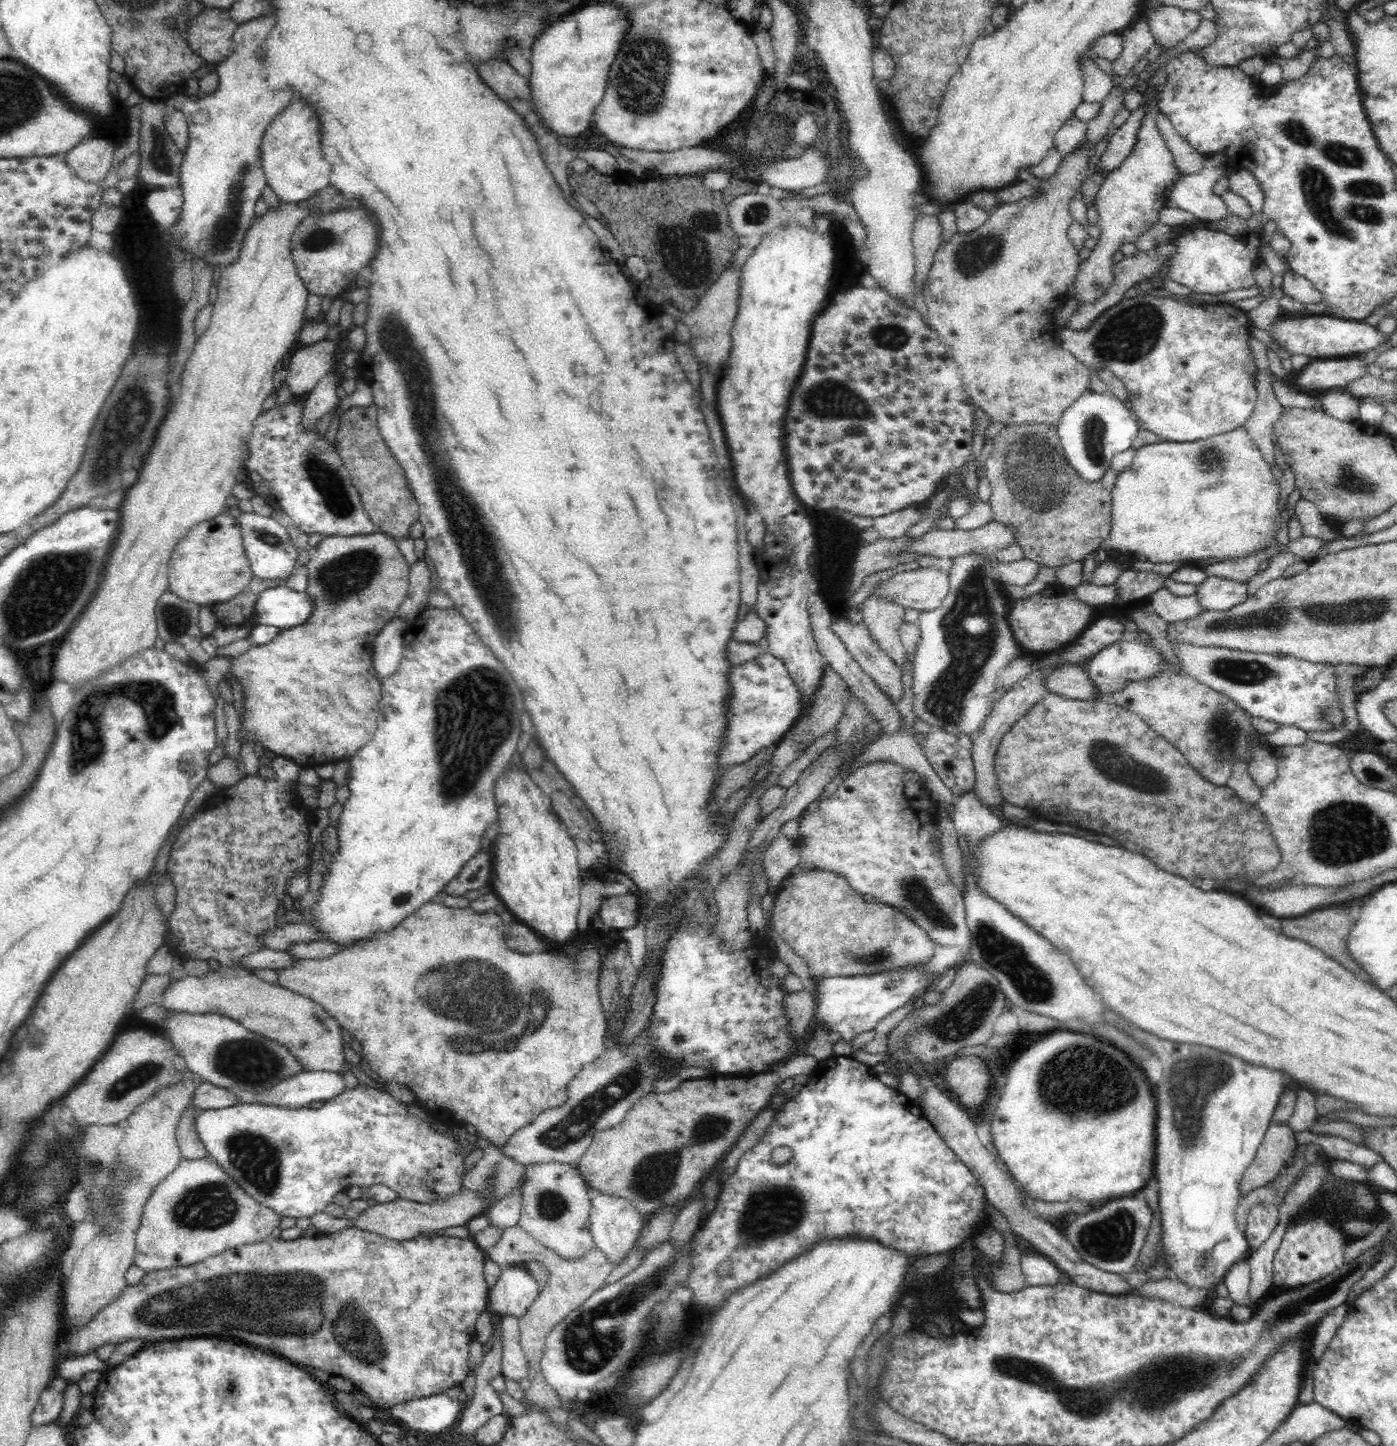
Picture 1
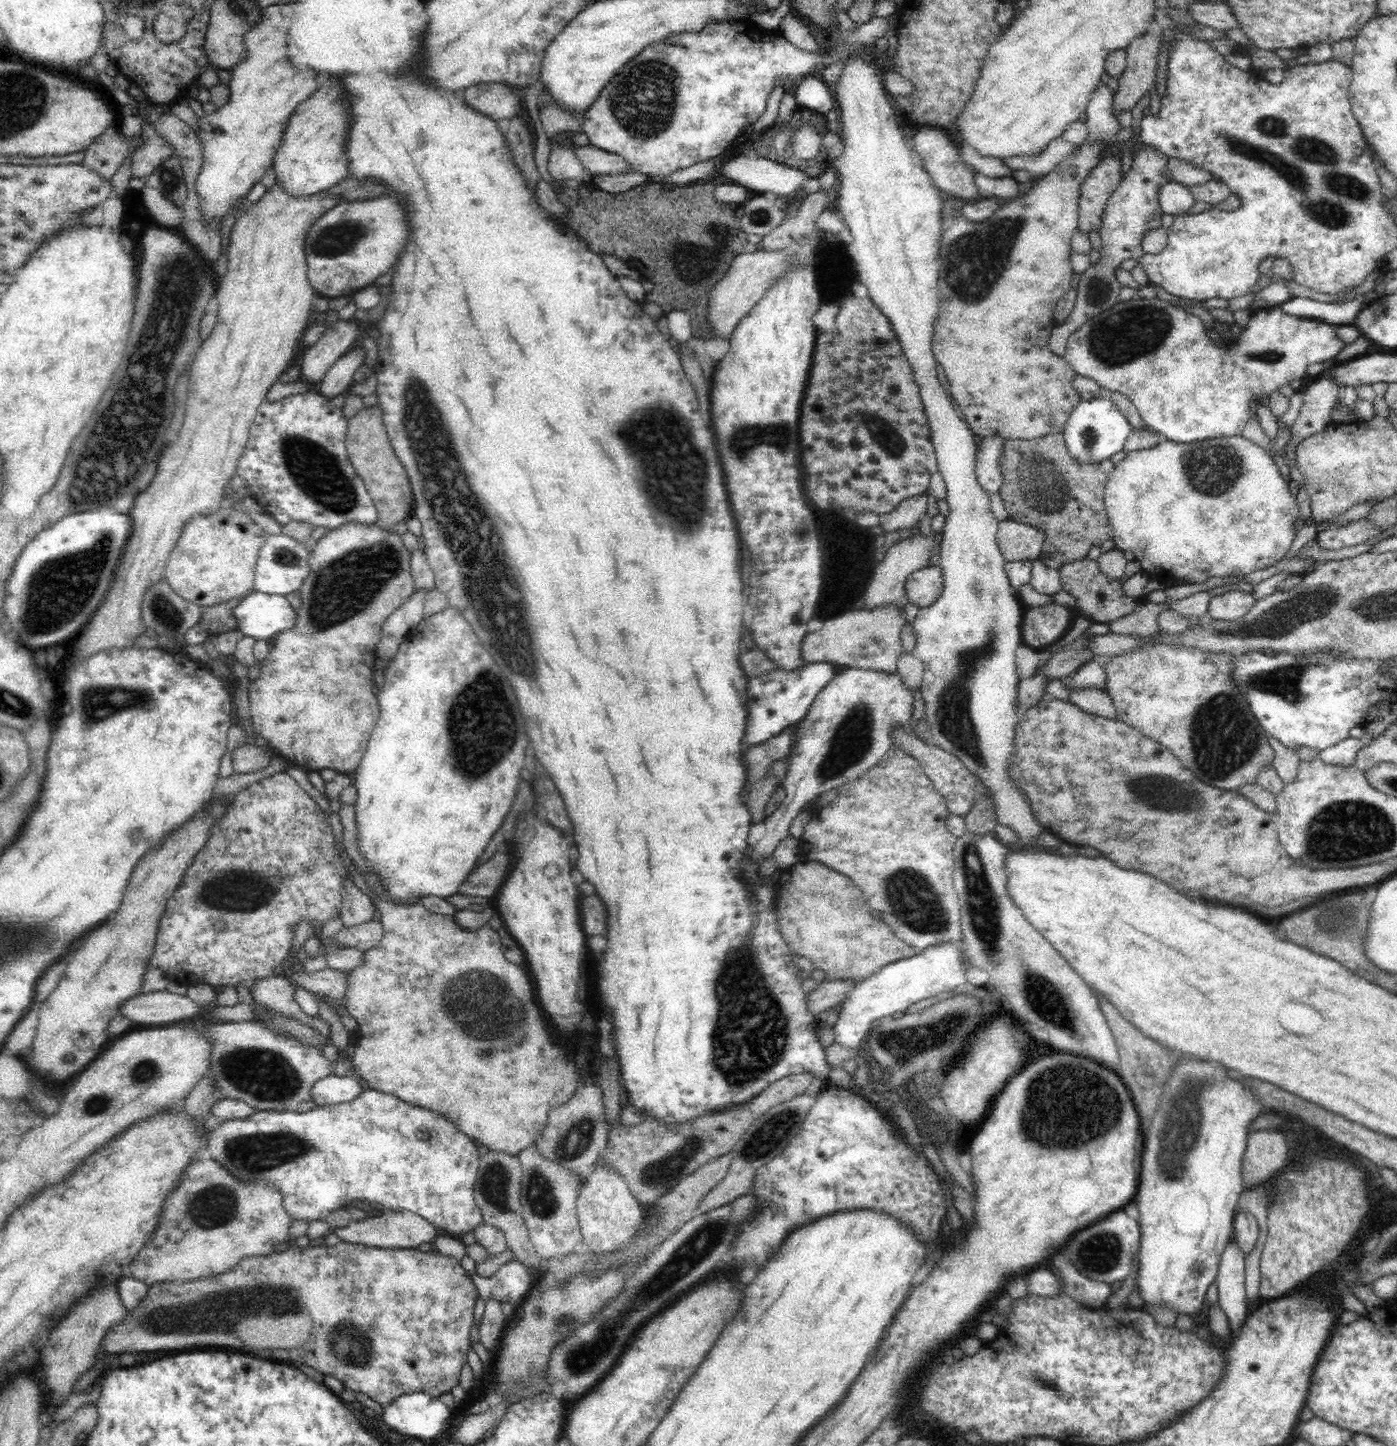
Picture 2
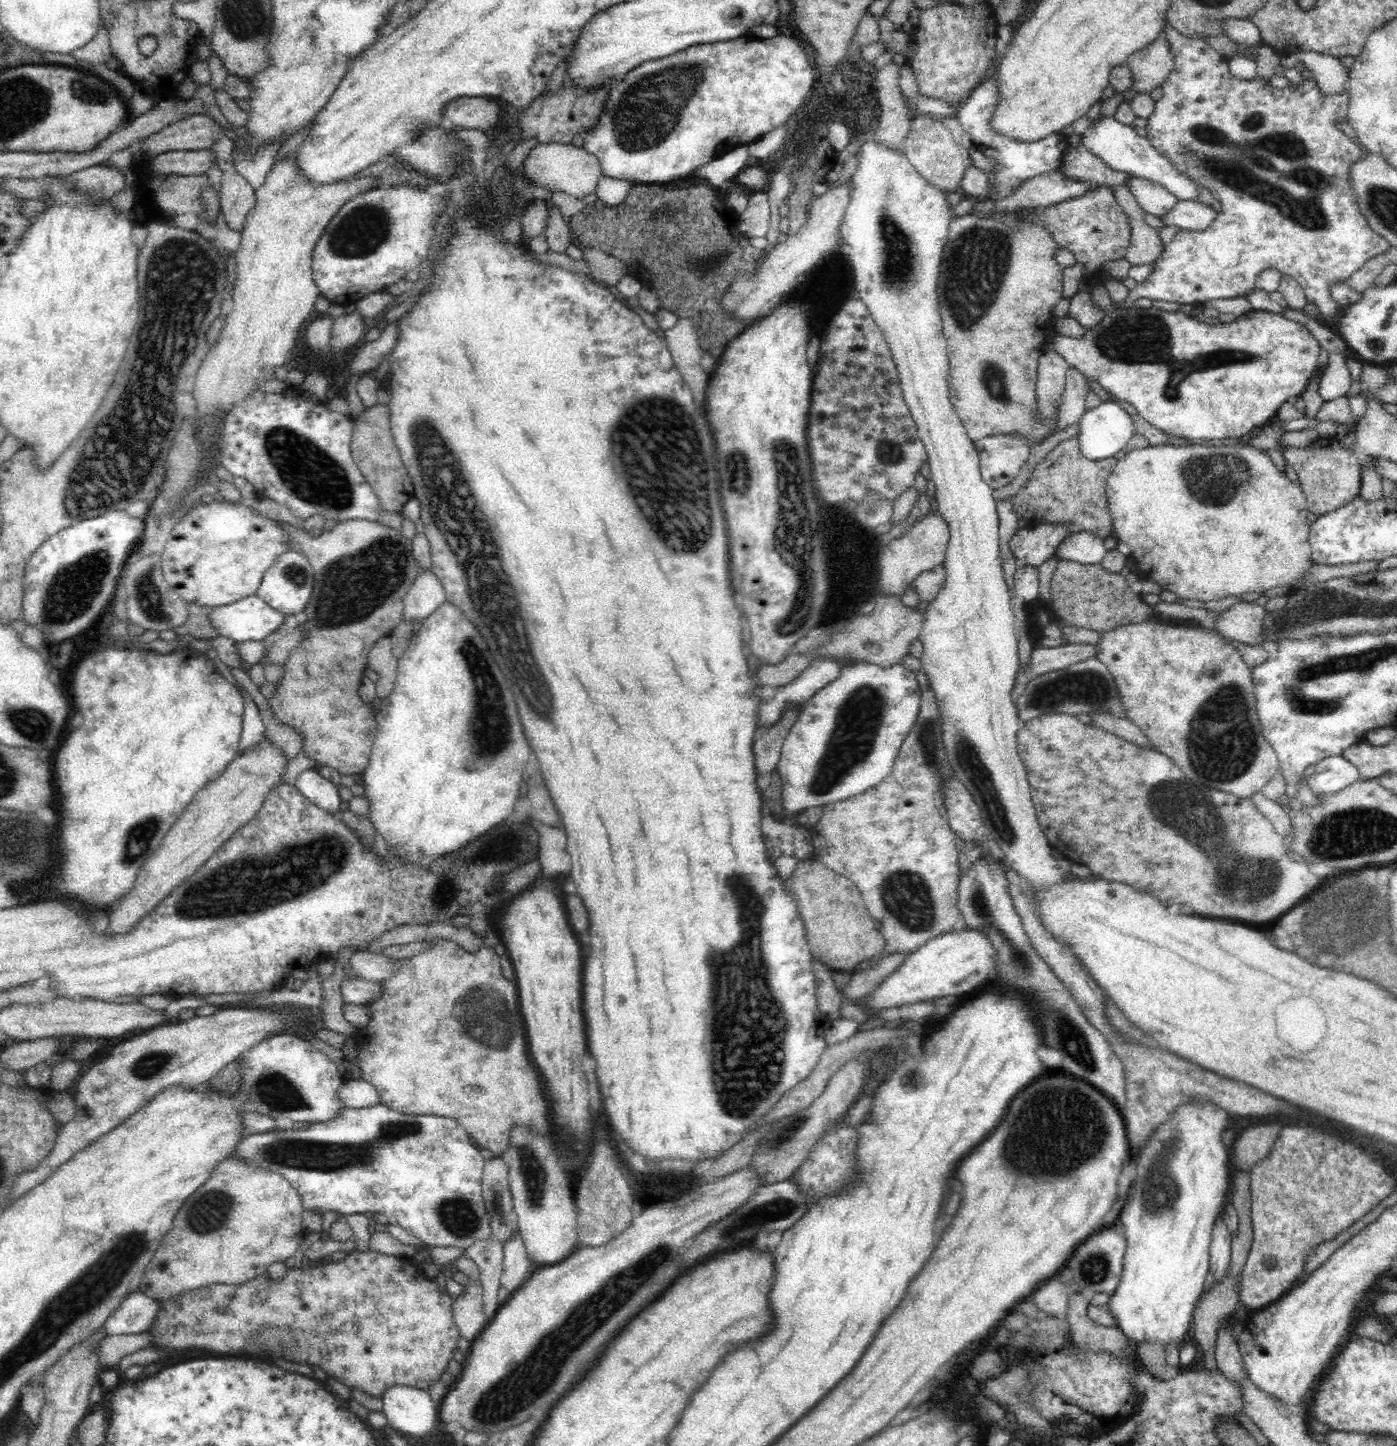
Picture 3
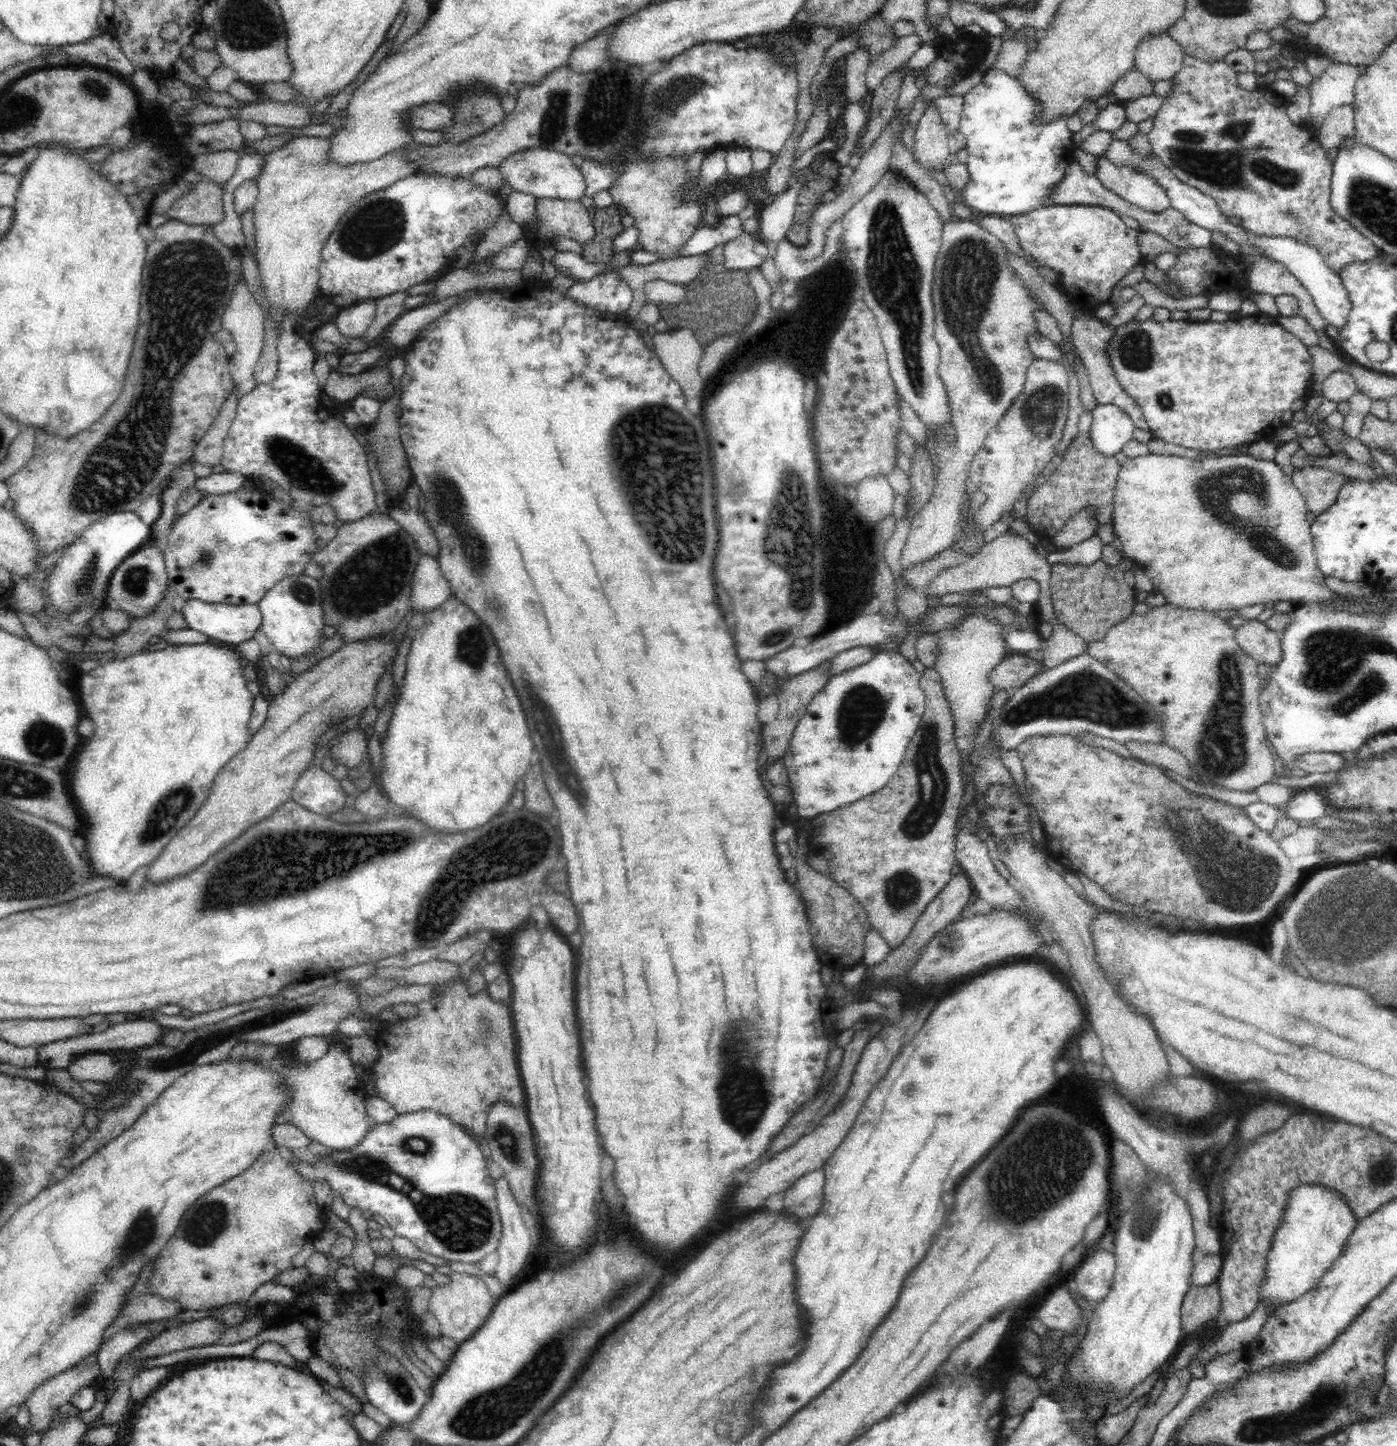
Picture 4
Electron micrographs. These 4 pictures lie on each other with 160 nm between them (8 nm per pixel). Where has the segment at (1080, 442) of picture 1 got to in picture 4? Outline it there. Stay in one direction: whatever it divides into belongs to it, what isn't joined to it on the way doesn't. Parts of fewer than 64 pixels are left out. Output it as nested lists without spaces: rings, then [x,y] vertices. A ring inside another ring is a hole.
[[[1097,405],[1093,409],[1093,420],[1087,436],[1096,446],[1097,453],[1114,457],[1133,440],[1133,421],[1119,406]]]

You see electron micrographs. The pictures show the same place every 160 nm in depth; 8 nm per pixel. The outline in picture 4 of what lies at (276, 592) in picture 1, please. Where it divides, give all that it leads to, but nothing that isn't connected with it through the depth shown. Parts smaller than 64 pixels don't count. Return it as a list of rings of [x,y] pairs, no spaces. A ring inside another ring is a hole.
[[[188,598],[188,600],[184,600],[180,611],[182,611],[186,628],[205,634],[212,642],[226,642],[231,647],[252,638],[254,632],[260,628],[263,622],[263,615],[260,614],[259,605],[208,604],[201,600]]]

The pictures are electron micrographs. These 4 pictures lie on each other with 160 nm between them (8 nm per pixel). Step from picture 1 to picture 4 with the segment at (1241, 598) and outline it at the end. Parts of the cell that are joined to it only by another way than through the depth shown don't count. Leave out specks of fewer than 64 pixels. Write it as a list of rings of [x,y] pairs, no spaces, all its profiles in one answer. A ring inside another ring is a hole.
[[[1249,619],[1235,630],[1235,637],[1242,650],[1258,664],[1270,666],[1271,670],[1281,661],[1281,637],[1264,623]]]

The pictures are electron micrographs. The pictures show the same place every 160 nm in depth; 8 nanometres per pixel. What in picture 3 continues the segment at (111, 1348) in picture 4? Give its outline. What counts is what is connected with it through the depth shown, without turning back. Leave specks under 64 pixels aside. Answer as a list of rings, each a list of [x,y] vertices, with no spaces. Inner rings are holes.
[[[138,1290],[129,1294],[105,1322],[107,1333],[104,1337],[135,1335],[149,1332],[161,1303]]]

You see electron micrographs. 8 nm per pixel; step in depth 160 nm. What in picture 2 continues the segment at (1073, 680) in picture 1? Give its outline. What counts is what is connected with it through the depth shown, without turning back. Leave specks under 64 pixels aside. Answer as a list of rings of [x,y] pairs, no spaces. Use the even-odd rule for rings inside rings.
[[[1076,688],[1070,693],[1070,701],[1086,714],[1099,715],[1102,718],[1120,720],[1107,691],[1092,688]]]

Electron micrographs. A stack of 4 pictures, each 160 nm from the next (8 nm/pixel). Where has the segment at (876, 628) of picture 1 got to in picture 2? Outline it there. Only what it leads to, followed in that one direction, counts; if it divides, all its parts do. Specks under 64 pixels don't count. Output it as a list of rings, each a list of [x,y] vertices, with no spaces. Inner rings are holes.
[[[930,530],[930,534],[922,535],[917,532],[912,537],[905,538],[889,546],[884,558],[876,566],[873,574],[873,579],[868,583],[862,600],[866,608],[872,610],[878,606],[893,604],[904,608],[909,600],[906,592],[906,579],[908,575],[914,574],[918,570],[924,570],[931,565],[931,558],[935,555],[934,549],[938,547],[936,537],[940,532]]]

